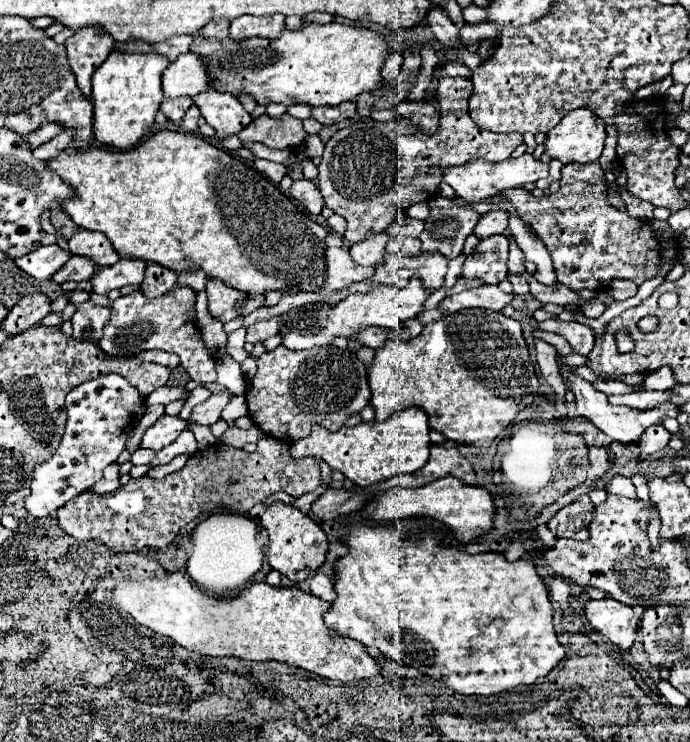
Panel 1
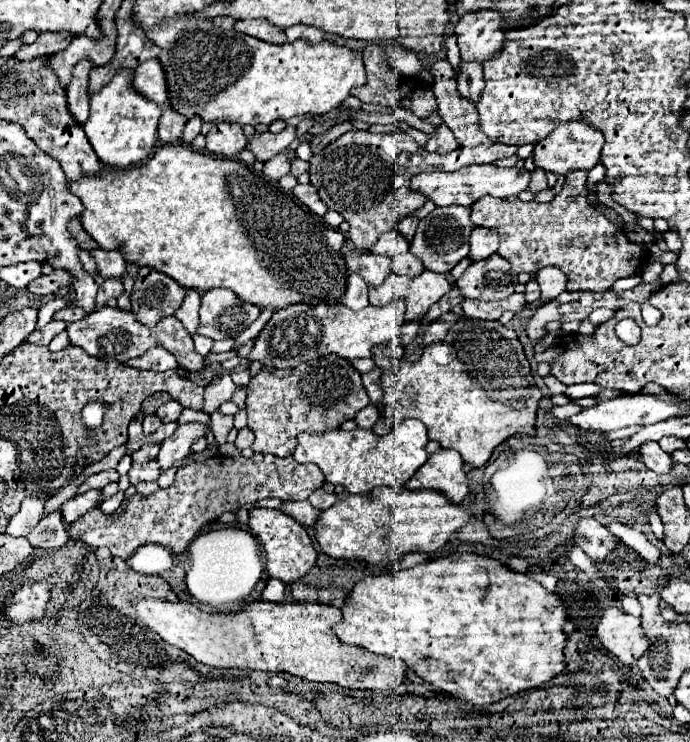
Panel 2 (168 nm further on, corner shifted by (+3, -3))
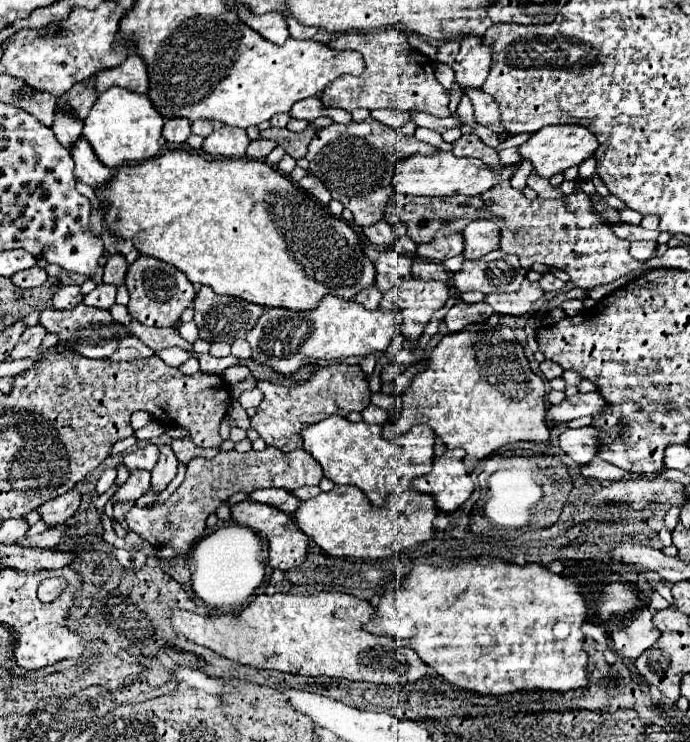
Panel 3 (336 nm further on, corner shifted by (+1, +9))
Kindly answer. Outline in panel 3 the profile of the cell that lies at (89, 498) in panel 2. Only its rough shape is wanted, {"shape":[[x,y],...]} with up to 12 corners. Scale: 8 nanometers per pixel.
{"shape":[[80,492],[42,504],[38,514],[48,528],[64,524],[80,506]]}

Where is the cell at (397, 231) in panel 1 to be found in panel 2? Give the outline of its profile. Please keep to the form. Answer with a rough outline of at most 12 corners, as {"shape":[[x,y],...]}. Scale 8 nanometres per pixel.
{"shape":[[398,230],[380,236],[370,250],[394,258],[410,244]]}

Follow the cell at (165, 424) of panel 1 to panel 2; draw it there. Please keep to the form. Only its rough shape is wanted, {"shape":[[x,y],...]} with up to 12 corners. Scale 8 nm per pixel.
{"shape":[[144,444],[132,454],[134,464],[144,464],[158,456],[160,444]]}

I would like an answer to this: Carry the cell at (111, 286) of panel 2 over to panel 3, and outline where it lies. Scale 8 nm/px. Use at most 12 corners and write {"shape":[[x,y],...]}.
{"shape":[[98,284],[84,298],[84,304],[110,310],[116,288]]}

